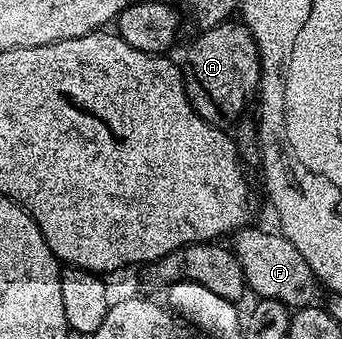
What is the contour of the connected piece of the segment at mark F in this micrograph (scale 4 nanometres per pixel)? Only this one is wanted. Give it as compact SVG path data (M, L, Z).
M248 226L234 233L233 251L237 262L241 262L241 270L247 279L248 289L256 297L264 300L280 300L292 310L309 308L316 303L321 293L319 279L313 274L309 262L301 258L297 246L289 242L278 230L266 232L263 228Z

